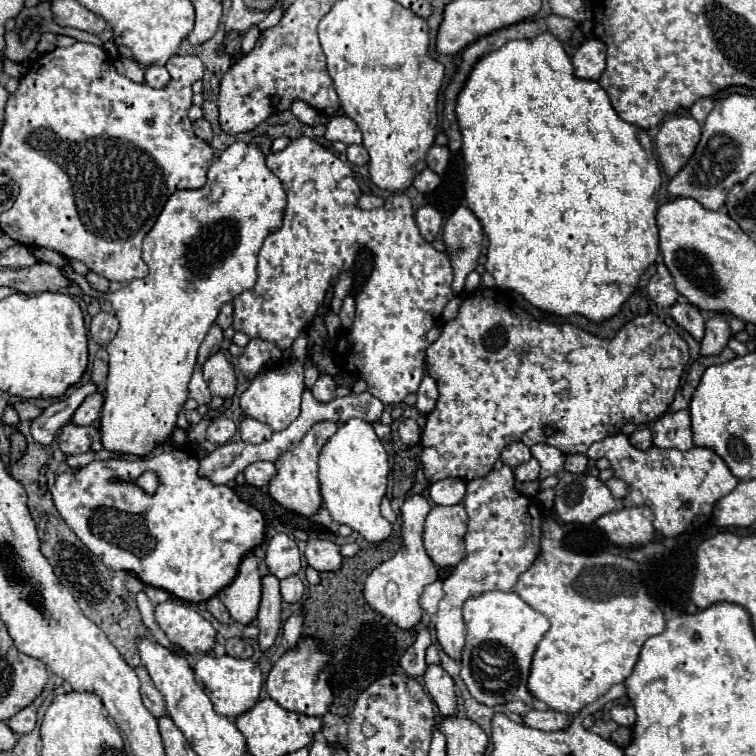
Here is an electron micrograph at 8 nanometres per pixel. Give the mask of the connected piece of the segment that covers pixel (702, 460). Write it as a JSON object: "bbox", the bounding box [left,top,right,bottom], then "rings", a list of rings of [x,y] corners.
{"bbox":[589,434,739,536],"rings":[[[625,434],[607,436],[601,442],[591,444],[589,458],[607,458],[615,476],[625,480],[631,488],[623,506],[647,506],[655,514],[655,530],[665,536],[679,536],[685,530],[695,530],[709,522],[713,504],[723,498],[739,482],[727,464],[709,448],[691,448],[691,450],[661,450],[651,446],[649,450],[637,450],[629,444]]]}

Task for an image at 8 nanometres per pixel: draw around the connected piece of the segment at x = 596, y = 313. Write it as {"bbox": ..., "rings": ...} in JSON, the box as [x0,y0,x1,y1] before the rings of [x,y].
{"bbox":[455,32,661,322],"rings":[[[549,32],[539,34],[531,40],[507,42],[503,48],[481,56],[473,64],[457,96],[455,114],[457,114],[459,130],[463,136],[461,152],[463,152],[465,174],[467,174],[465,176],[465,200],[467,200],[467,206],[475,212],[475,216],[483,224],[483,230],[489,238],[485,268],[495,278],[495,286],[501,290],[515,290],[535,308],[541,308],[545,312],[553,312],[559,316],[581,314],[593,322],[603,322],[615,316],[621,304],[637,288],[641,274],[647,270],[649,264],[655,262],[657,252],[659,252],[655,214],[657,214],[657,200],[659,200],[659,190],[661,190],[661,172],[653,156],[653,144],[647,132],[633,124],[627,124],[625,120],[617,116],[617,112],[613,110],[609,102],[607,92],[601,88],[599,82],[583,80],[573,74],[571,58],[563,50],[559,38],[555,38]]]}

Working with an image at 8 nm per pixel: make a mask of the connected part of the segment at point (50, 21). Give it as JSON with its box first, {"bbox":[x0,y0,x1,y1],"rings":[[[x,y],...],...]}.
{"bbox":[5,2,93,62],"rings":[[[39,2],[33,8],[23,8],[17,16],[15,30],[5,34],[5,42],[7,42],[5,56],[13,62],[27,60],[31,56],[31,52],[35,50],[41,34],[45,34],[45,32],[73,36],[73,38],[83,40],[83,42],[91,42],[91,38],[93,38],[91,34],[85,34],[81,30],[59,26],[53,18],[51,2]]]}

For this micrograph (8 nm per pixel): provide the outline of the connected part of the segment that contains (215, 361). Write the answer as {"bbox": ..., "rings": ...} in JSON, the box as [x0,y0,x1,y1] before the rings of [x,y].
{"bbox":[203,352,235,398],"rings":[[[221,352],[213,354],[203,364],[203,376],[213,396],[231,398],[235,394],[235,370]]]}

